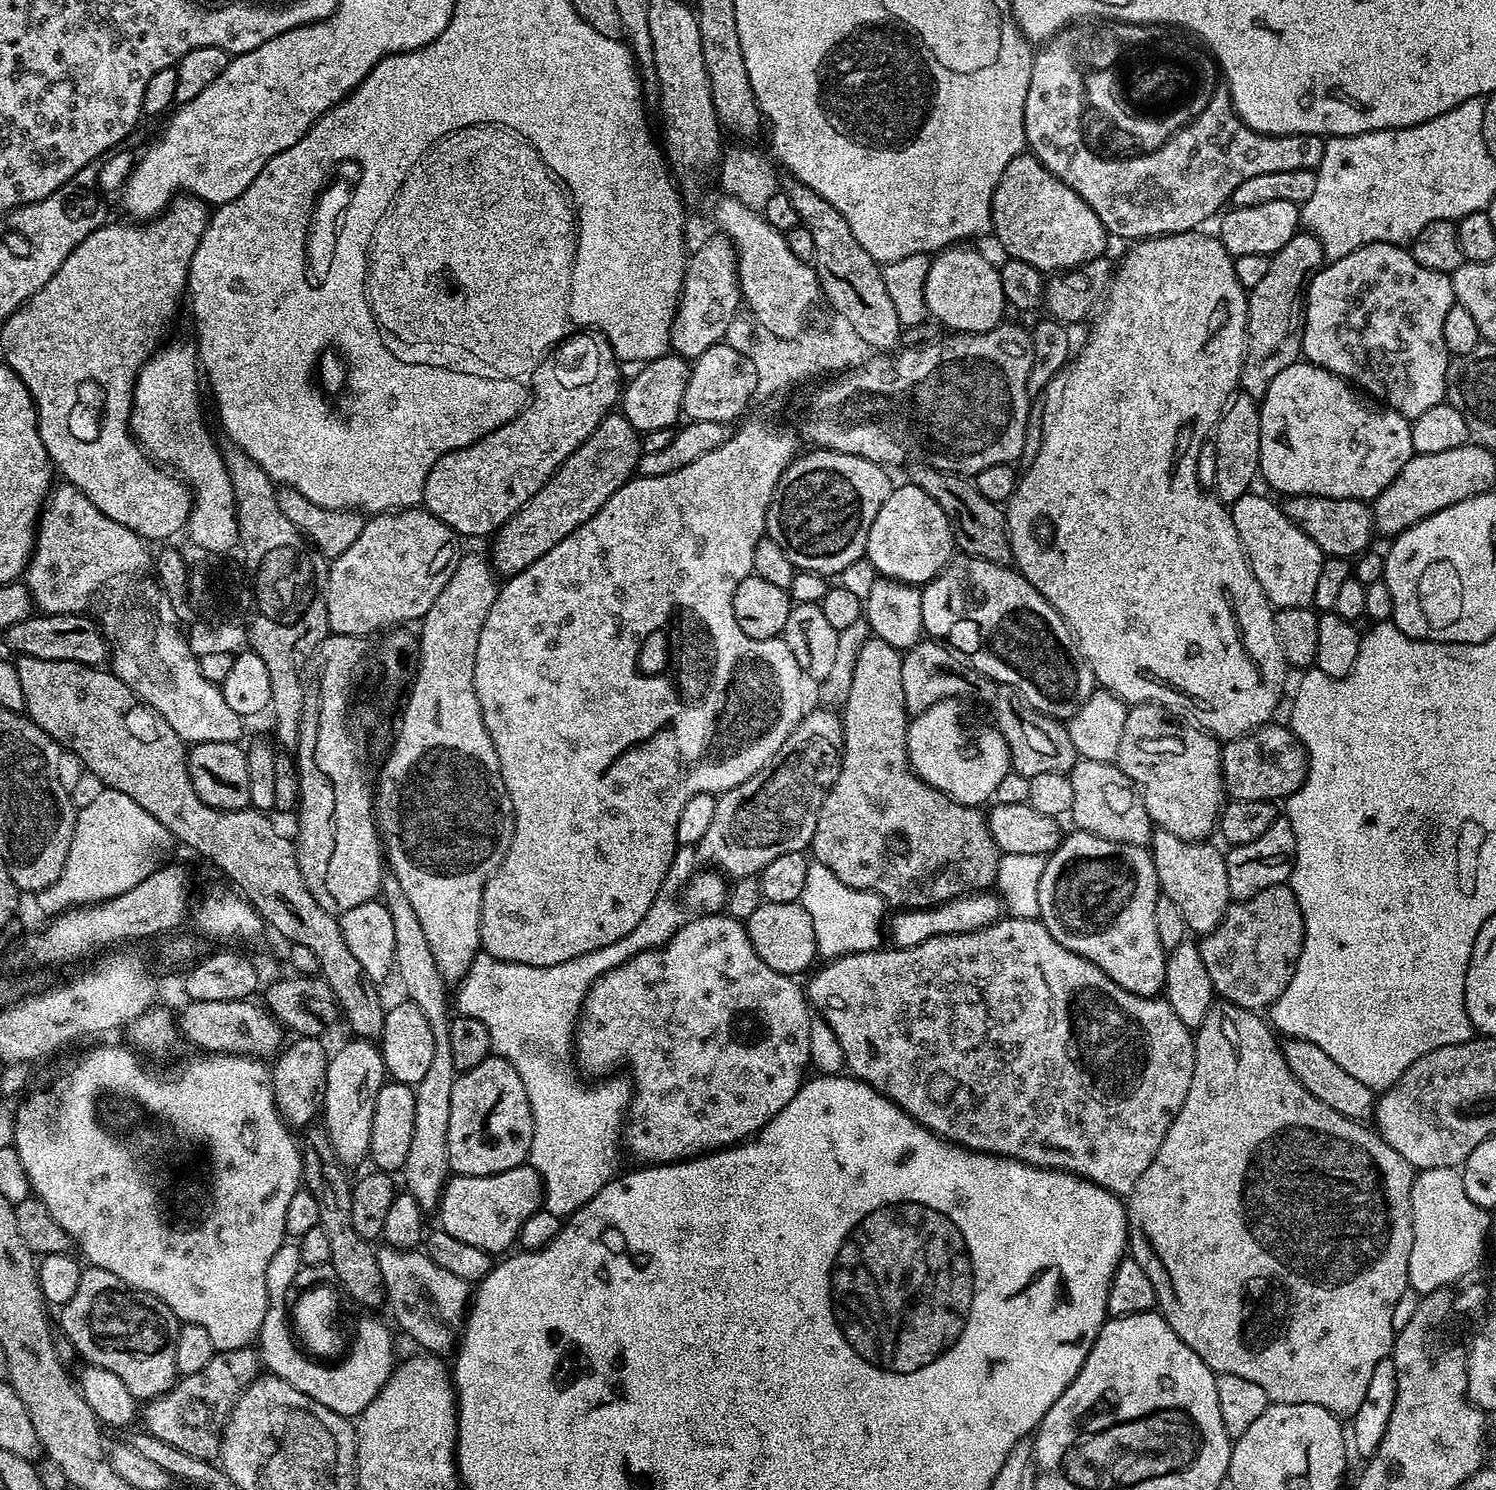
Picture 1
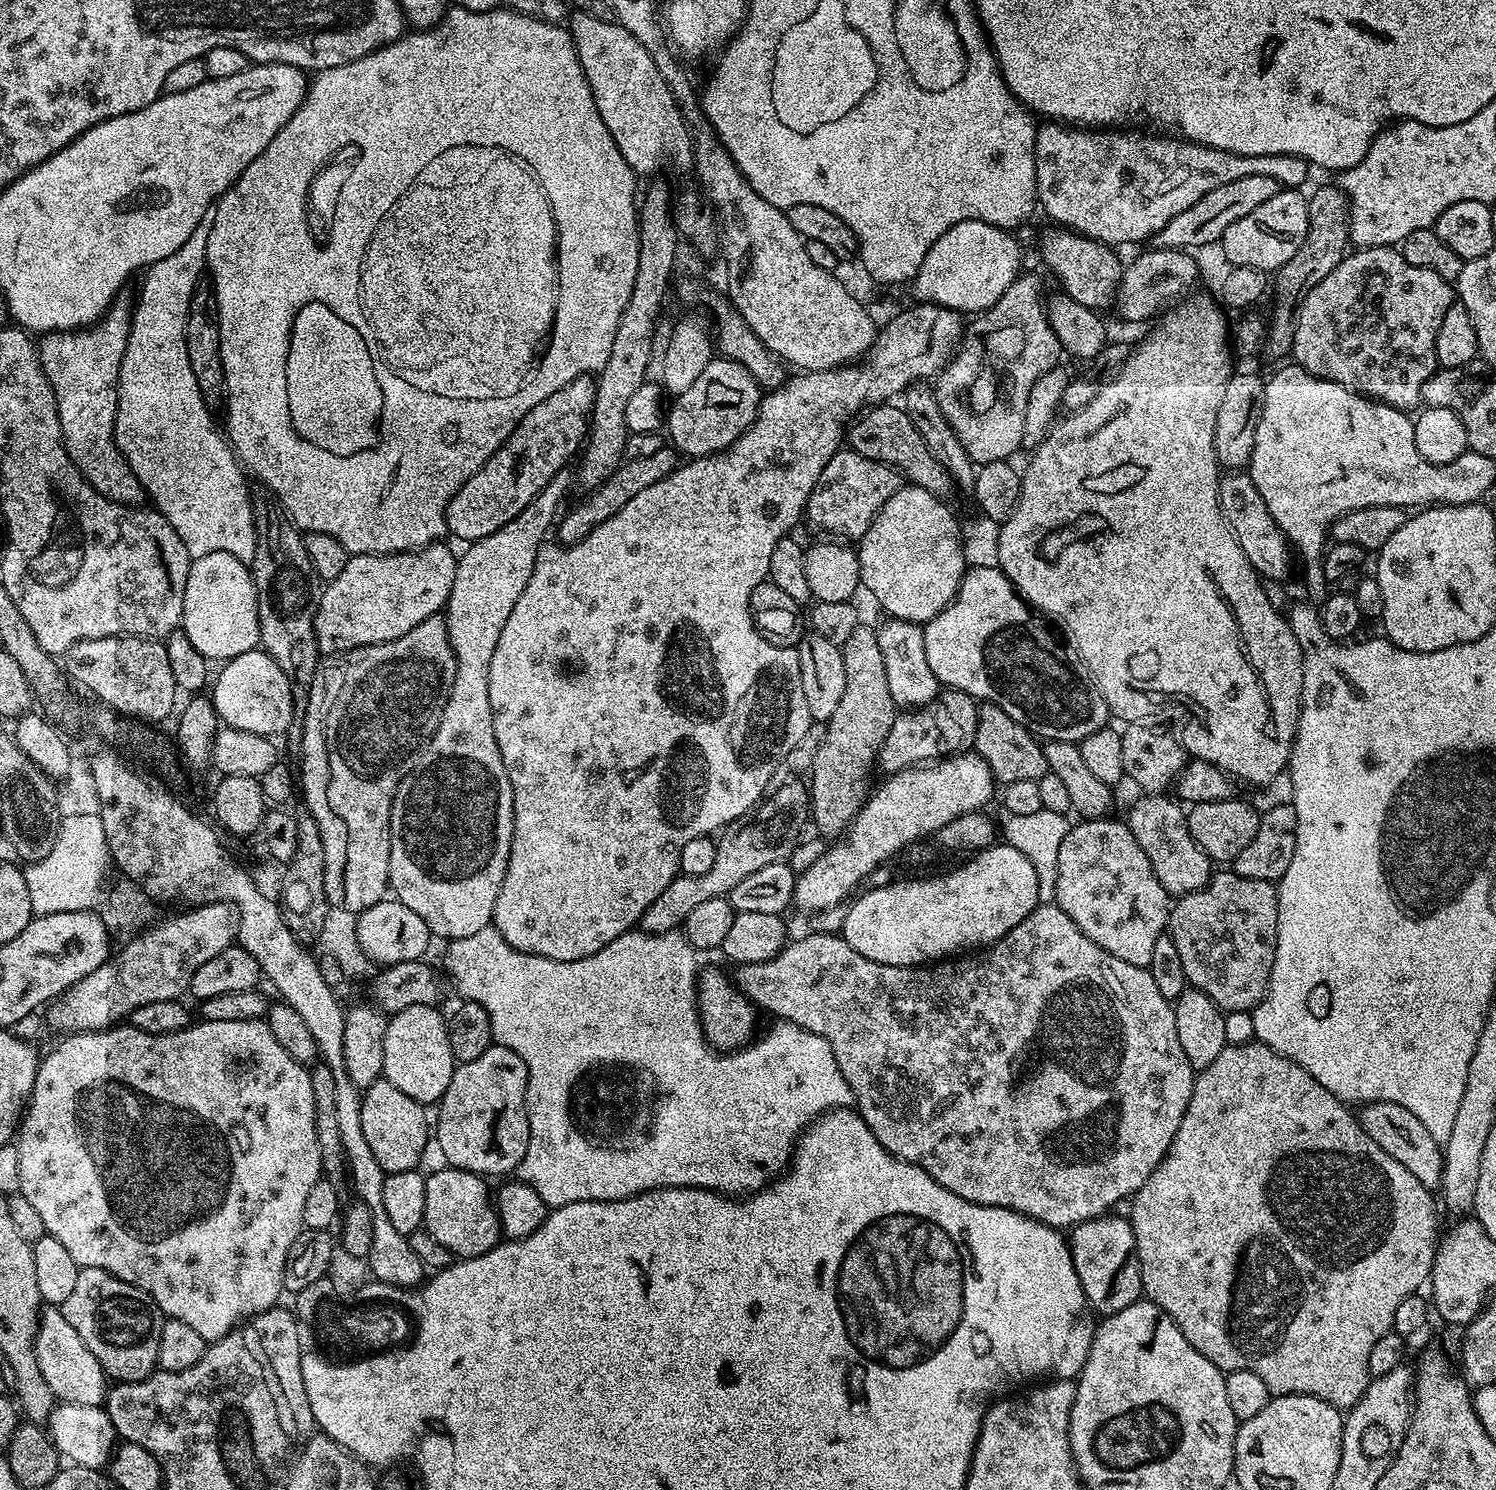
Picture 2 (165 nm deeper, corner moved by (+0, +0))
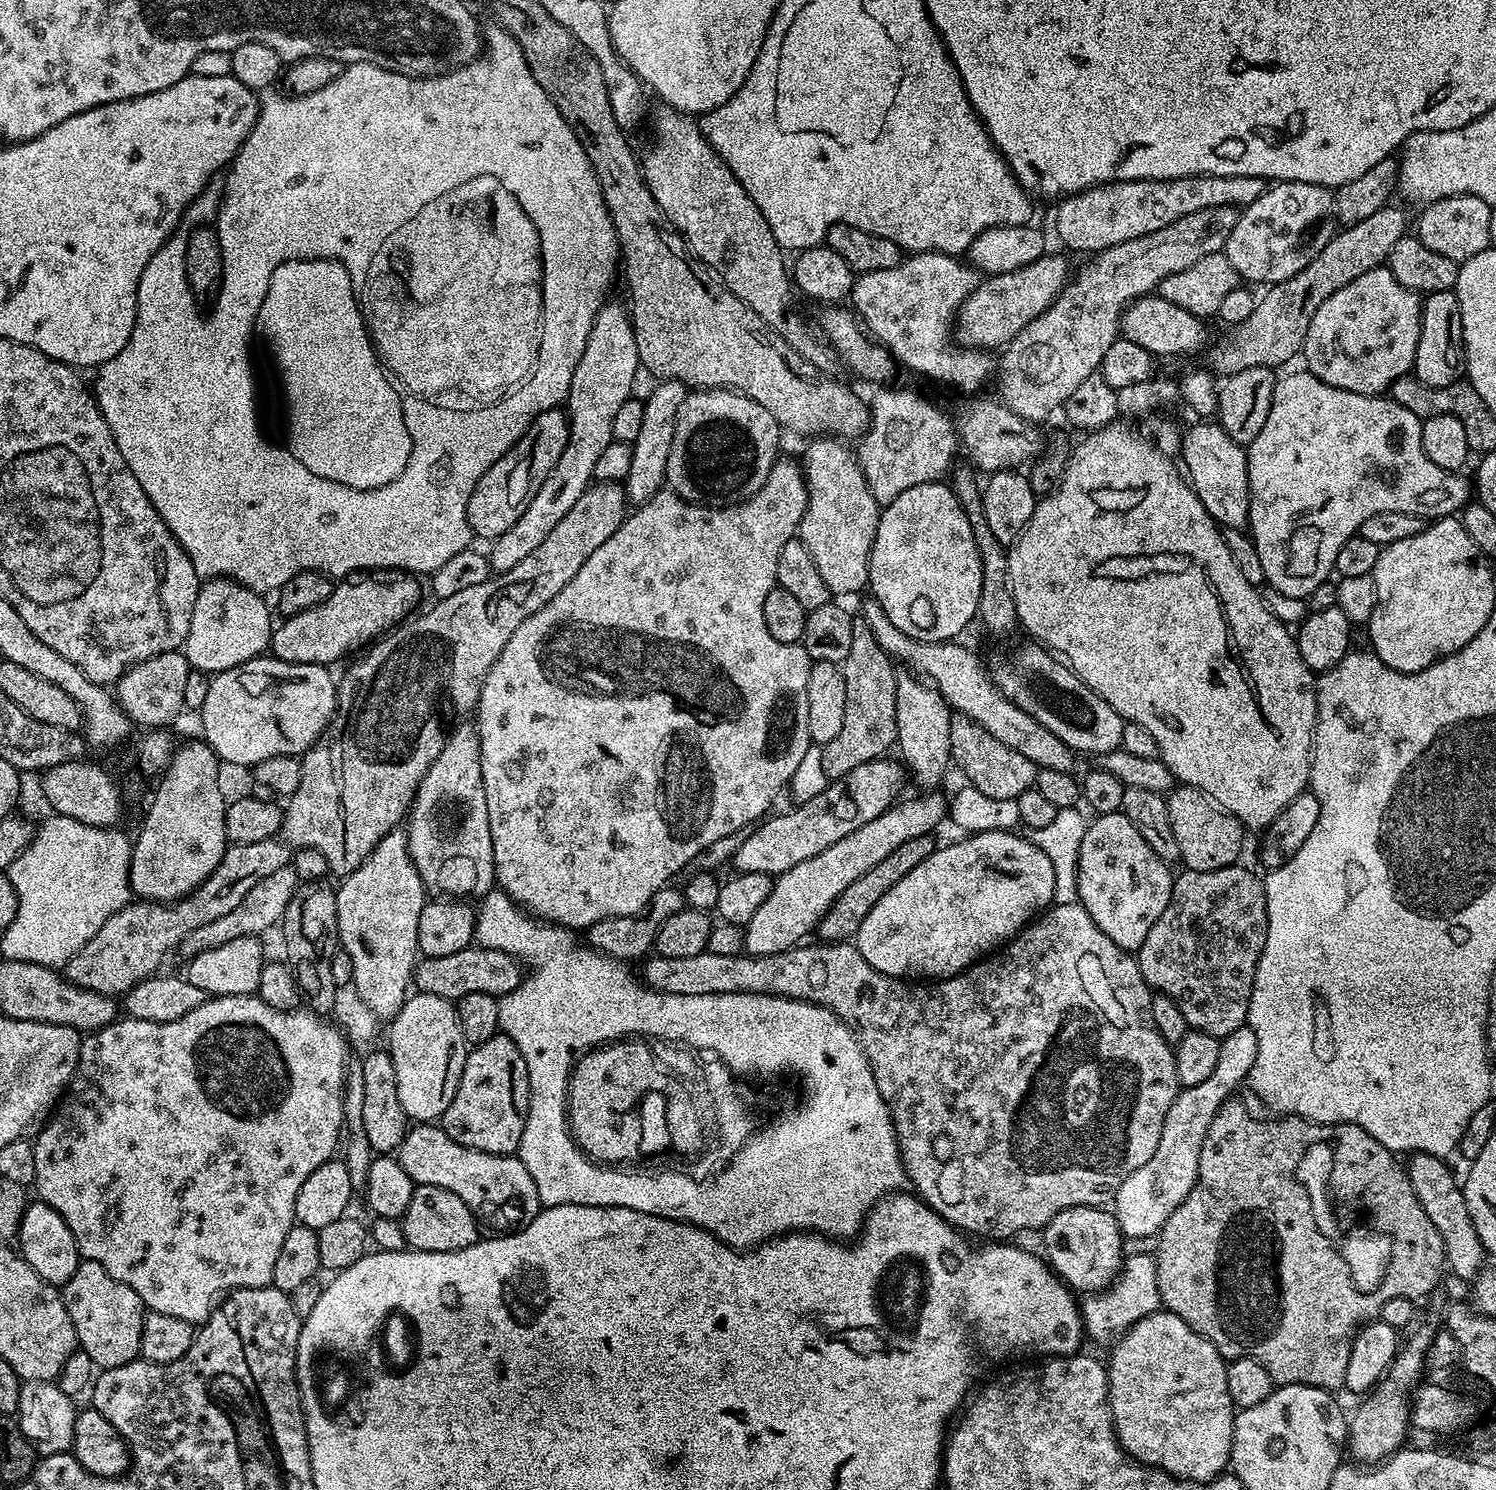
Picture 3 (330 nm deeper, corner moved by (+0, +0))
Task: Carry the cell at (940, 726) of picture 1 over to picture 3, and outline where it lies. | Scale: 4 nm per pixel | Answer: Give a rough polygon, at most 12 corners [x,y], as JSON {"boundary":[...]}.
{"boundary":[[901,799],[777,875],[743,925],[749,956],[811,937],[834,898],[910,838],[946,800]]}

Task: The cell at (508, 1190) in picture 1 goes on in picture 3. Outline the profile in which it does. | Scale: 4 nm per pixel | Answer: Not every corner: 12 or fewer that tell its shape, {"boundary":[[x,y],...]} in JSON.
{"boundary":[[416,1185],[402,1218],[417,1252],[481,1239],[476,1215],[442,1186]]}

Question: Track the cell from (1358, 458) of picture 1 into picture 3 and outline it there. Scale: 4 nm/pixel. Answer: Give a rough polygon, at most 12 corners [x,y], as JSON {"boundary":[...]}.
{"boundary":[[1281,375],[1247,445],[1267,587],[1304,600],[1373,514],[1460,472],[1387,395]]}

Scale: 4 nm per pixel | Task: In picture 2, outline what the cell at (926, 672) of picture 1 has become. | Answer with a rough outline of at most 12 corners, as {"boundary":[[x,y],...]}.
{"boundary":[[941,691],[897,715],[877,765],[902,769],[969,751],[980,704]]}

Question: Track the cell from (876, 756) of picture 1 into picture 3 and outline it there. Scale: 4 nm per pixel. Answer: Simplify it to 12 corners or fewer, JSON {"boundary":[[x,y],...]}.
{"boundary":[[852,618],[846,718],[820,748],[829,778],[896,742],[897,669]]}

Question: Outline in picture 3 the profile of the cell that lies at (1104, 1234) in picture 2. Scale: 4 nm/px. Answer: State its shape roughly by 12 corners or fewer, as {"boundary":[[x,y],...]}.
{"boundary":[[1074,1206],[1042,1229],[1042,1256],[1077,1293],[1111,1286],[1126,1237],[1111,1211]]}

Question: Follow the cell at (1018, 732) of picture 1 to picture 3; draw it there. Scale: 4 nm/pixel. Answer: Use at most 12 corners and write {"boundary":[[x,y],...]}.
{"boundary":[[950,718],[950,750],[964,780],[1016,800],[1035,785],[1030,758],[978,722]]}

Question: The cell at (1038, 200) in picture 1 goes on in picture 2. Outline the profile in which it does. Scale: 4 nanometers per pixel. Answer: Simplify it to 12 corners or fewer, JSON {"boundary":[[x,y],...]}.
{"boundary":[[1059,226],[1040,240],[1062,292],[1111,309],[1125,265],[1113,249]]}

